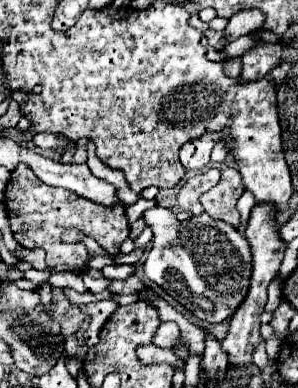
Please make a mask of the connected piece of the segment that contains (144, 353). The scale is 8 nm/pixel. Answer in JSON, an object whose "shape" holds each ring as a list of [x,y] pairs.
{"shape":[[[153,343],[149,345],[139,345],[137,347],[137,357],[143,365],[155,365],[155,363],[167,363],[167,365],[173,365],[175,371],[183,369],[185,363],[177,357],[177,353],[173,349],[163,349],[163,347],[157,347]]]}

